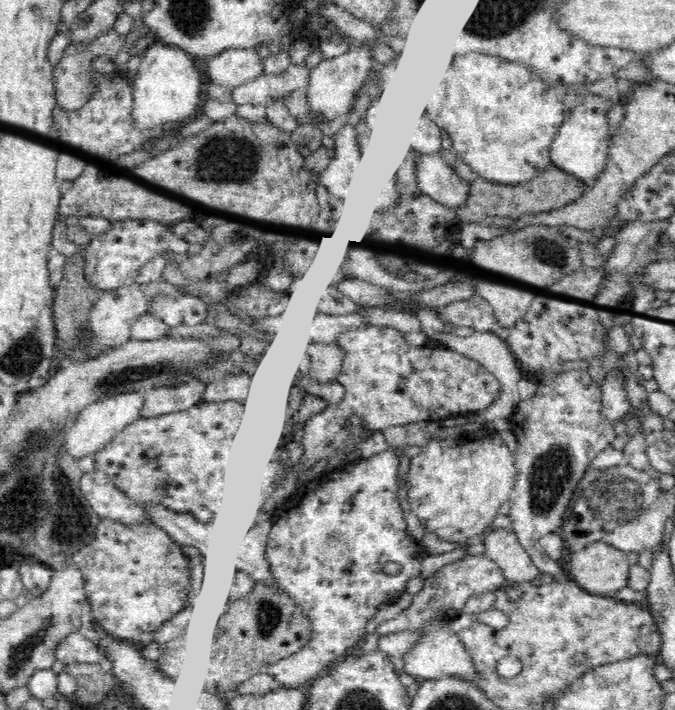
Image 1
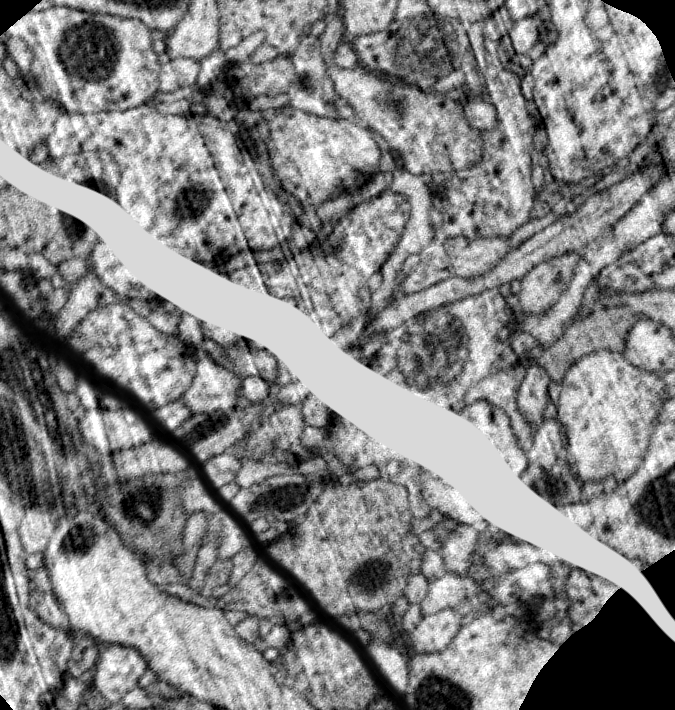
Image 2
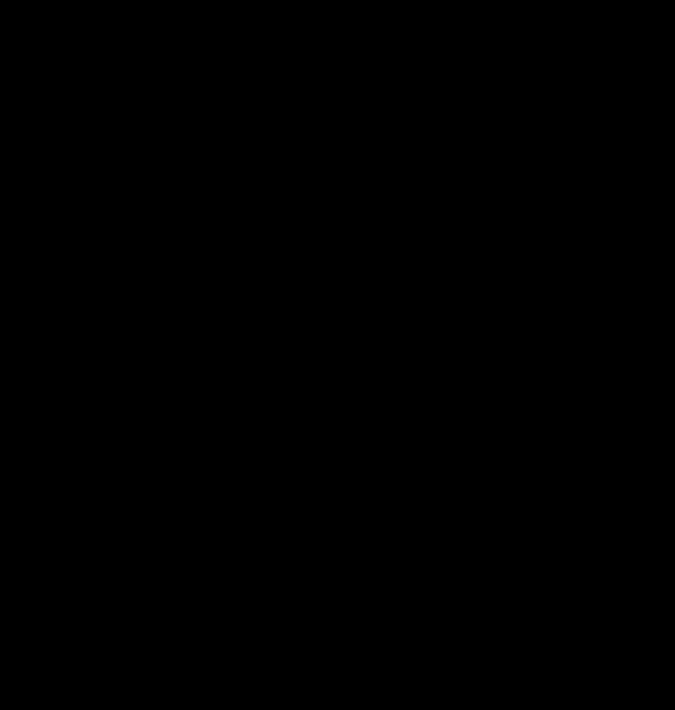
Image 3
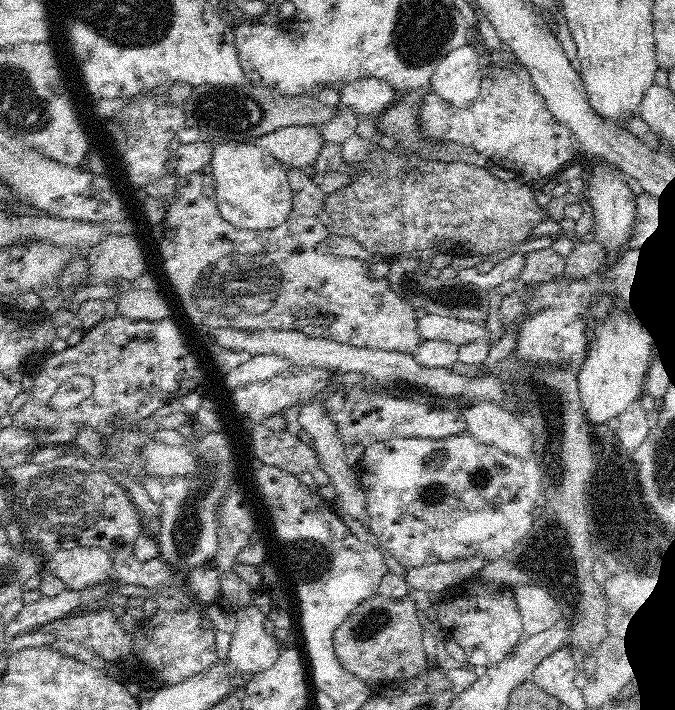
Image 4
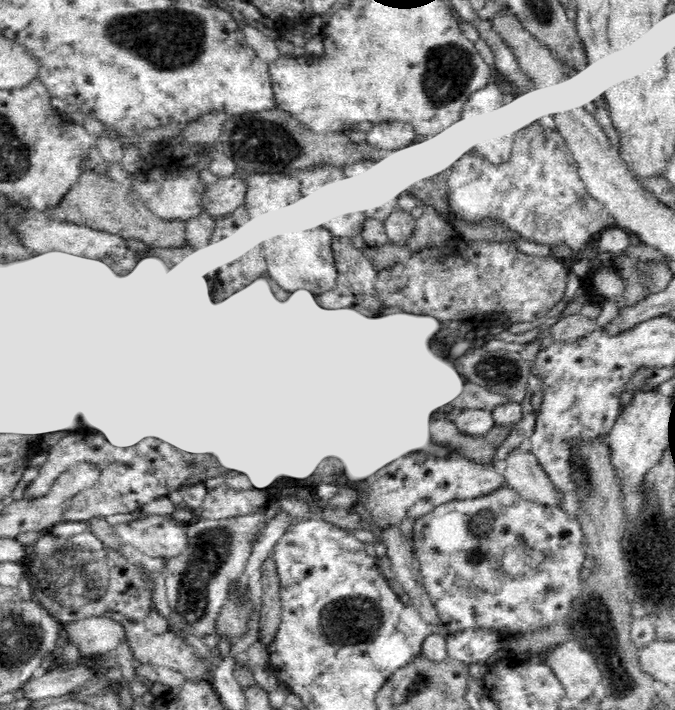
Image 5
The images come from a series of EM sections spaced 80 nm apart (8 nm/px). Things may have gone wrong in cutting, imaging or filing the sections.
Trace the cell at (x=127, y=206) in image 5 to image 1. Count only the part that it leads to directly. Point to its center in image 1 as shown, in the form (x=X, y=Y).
(x=551, y=189)

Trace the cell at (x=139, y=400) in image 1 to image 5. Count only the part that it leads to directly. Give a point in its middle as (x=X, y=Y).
(x=523, y=473)

